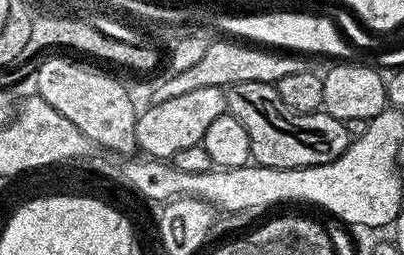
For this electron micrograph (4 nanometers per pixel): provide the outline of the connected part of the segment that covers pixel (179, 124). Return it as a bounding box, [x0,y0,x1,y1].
[135,86,226,160]

